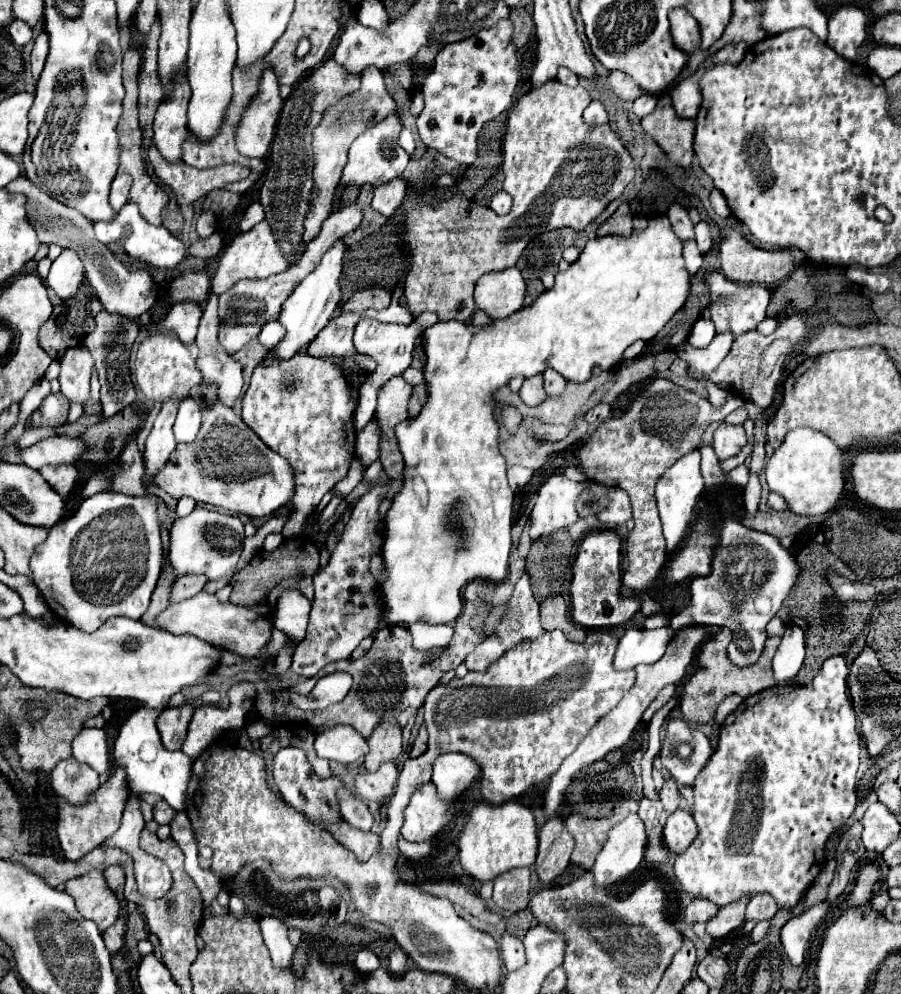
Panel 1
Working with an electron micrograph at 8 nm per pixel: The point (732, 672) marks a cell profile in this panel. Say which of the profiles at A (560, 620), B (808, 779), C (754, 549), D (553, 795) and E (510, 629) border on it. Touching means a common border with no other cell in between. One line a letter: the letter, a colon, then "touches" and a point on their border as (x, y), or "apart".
A: apart
B: touches (759, 691)
C: touches (731, 641)
D: touches (696, 652)
E: apart

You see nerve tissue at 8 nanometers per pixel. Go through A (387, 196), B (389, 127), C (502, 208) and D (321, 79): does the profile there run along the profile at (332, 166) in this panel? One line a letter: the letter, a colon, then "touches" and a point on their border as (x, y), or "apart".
A: apart
B: touches (357, 137)
C: apart
D: touches (313, 156)

